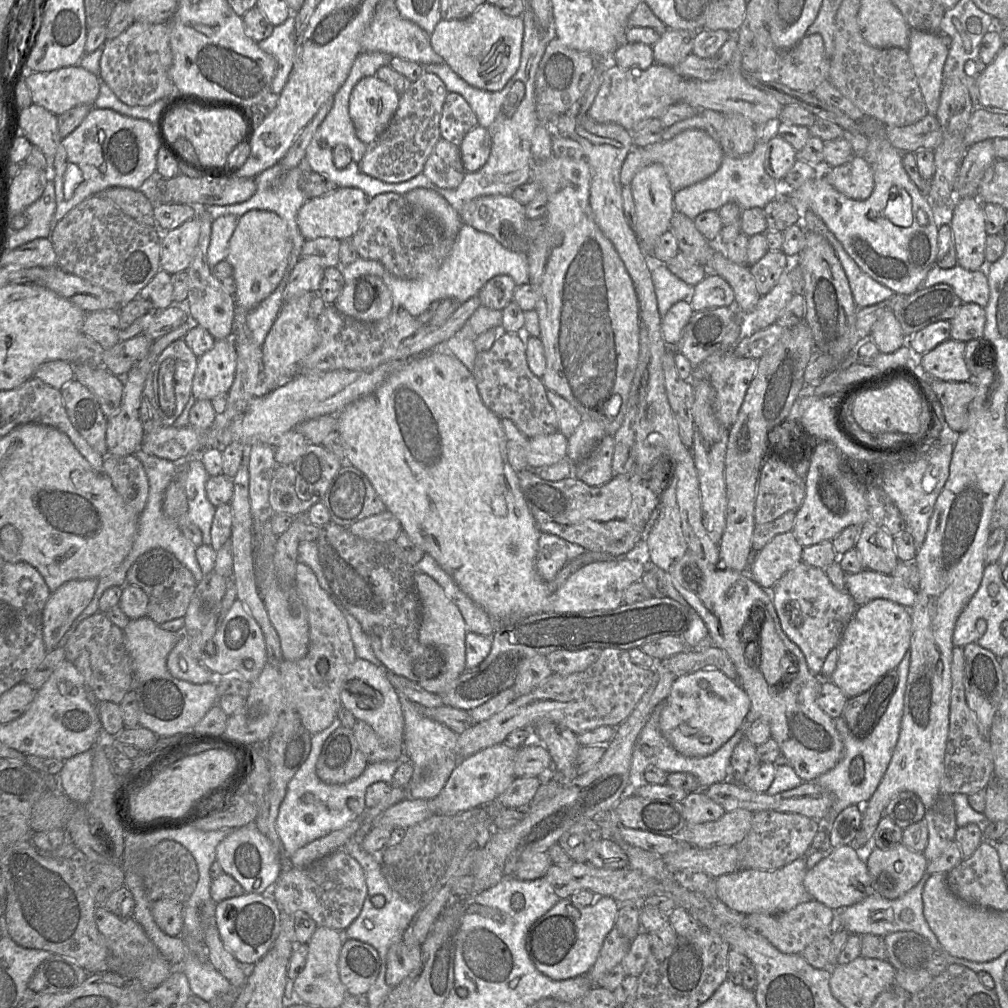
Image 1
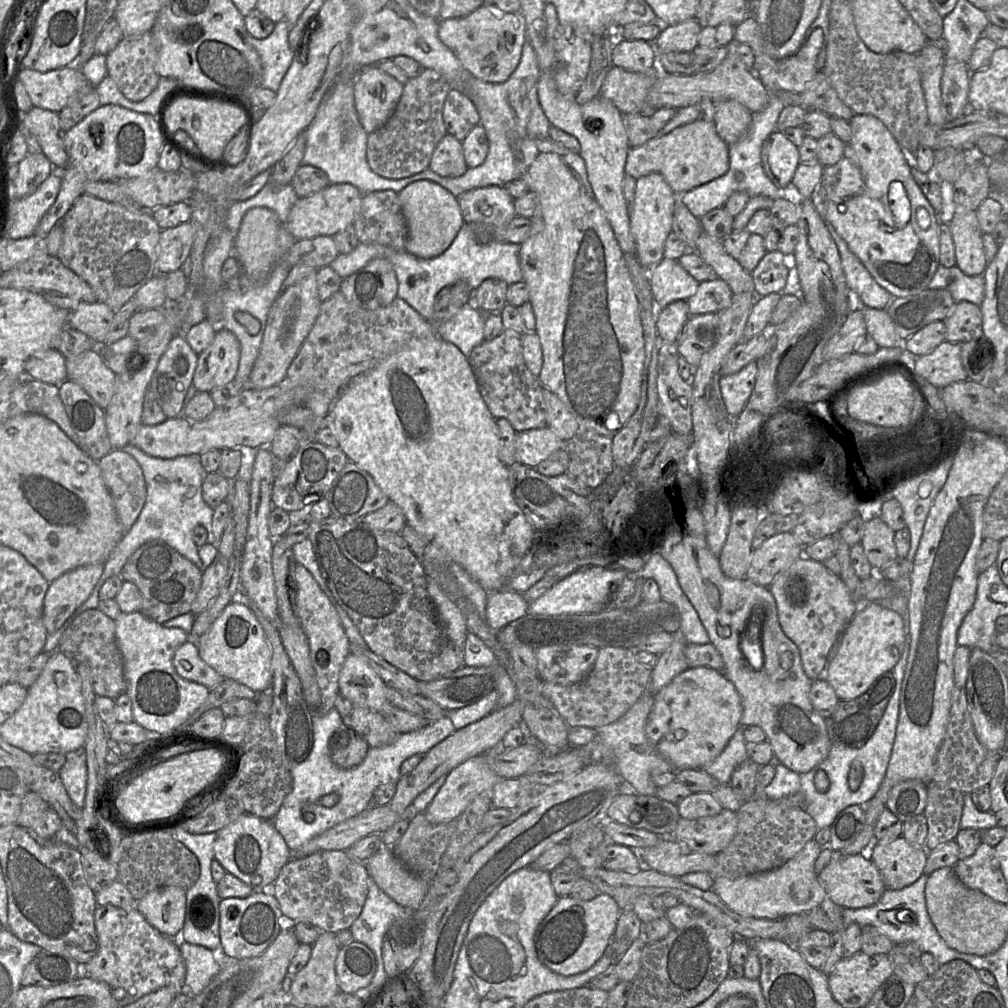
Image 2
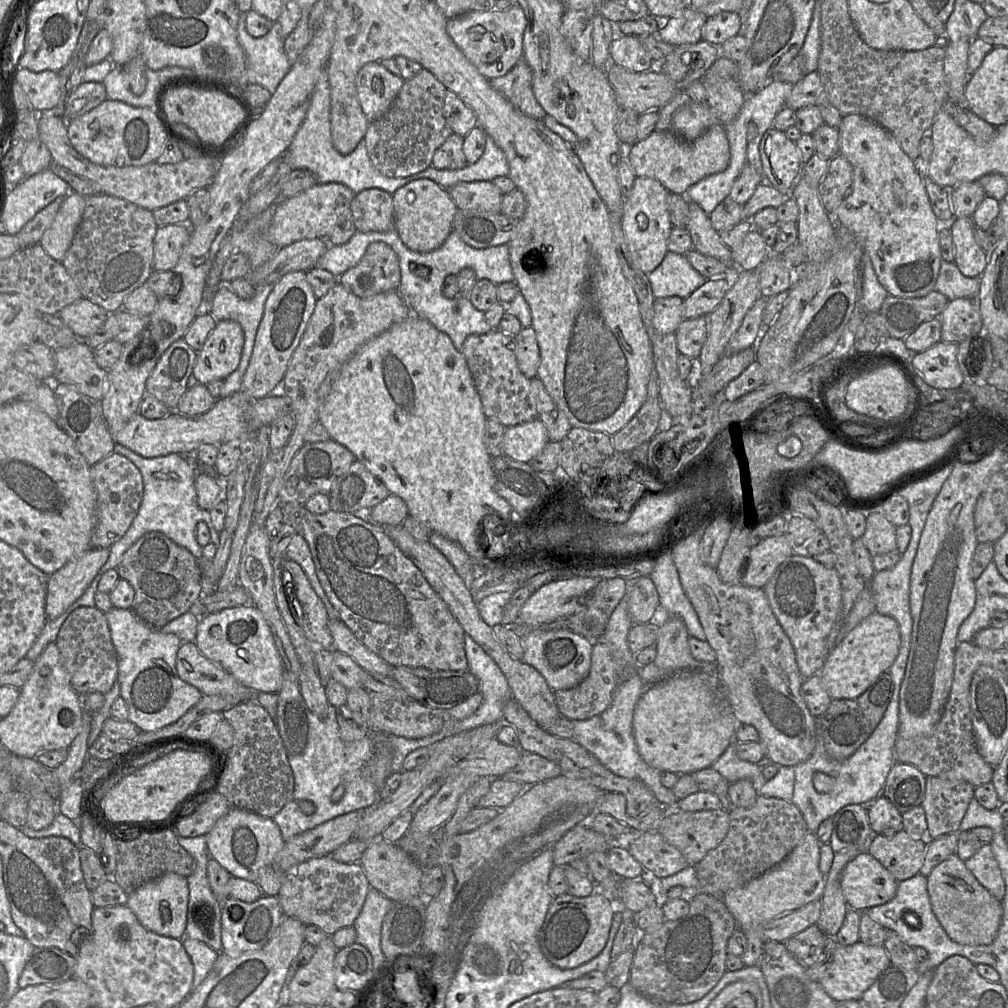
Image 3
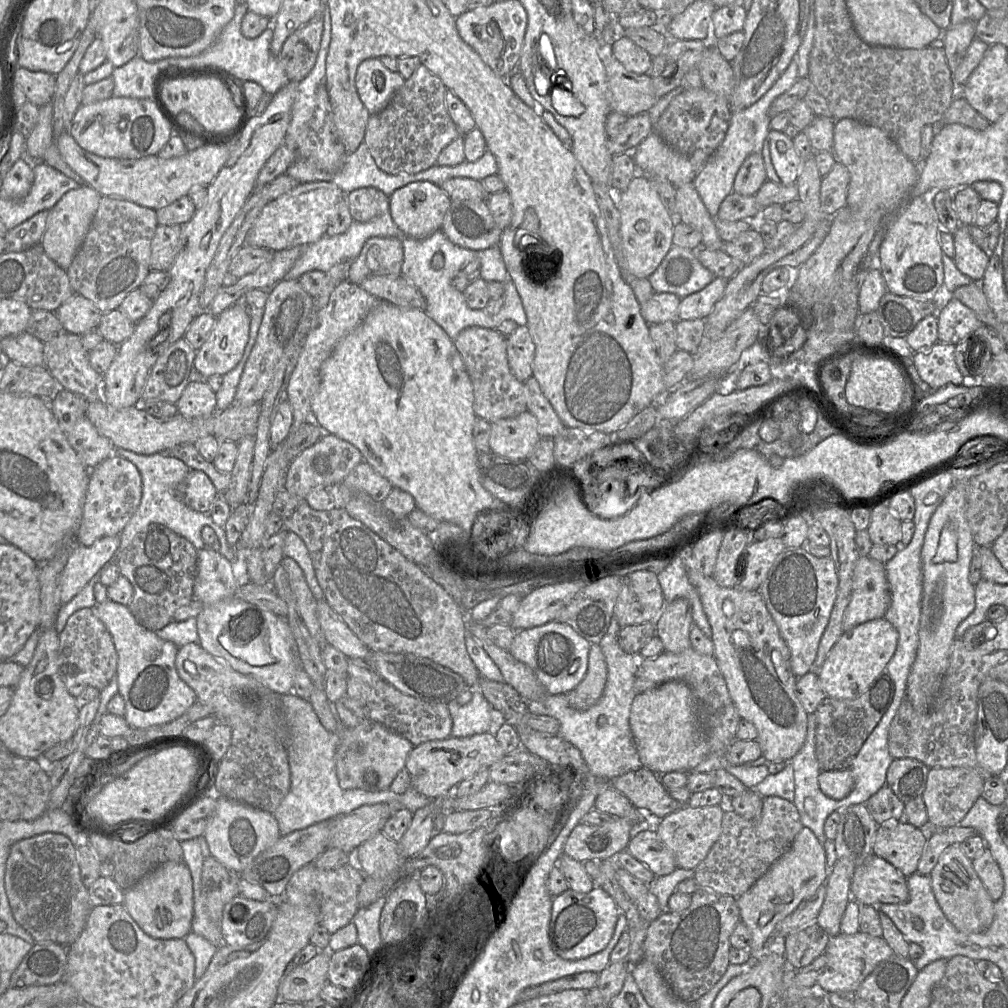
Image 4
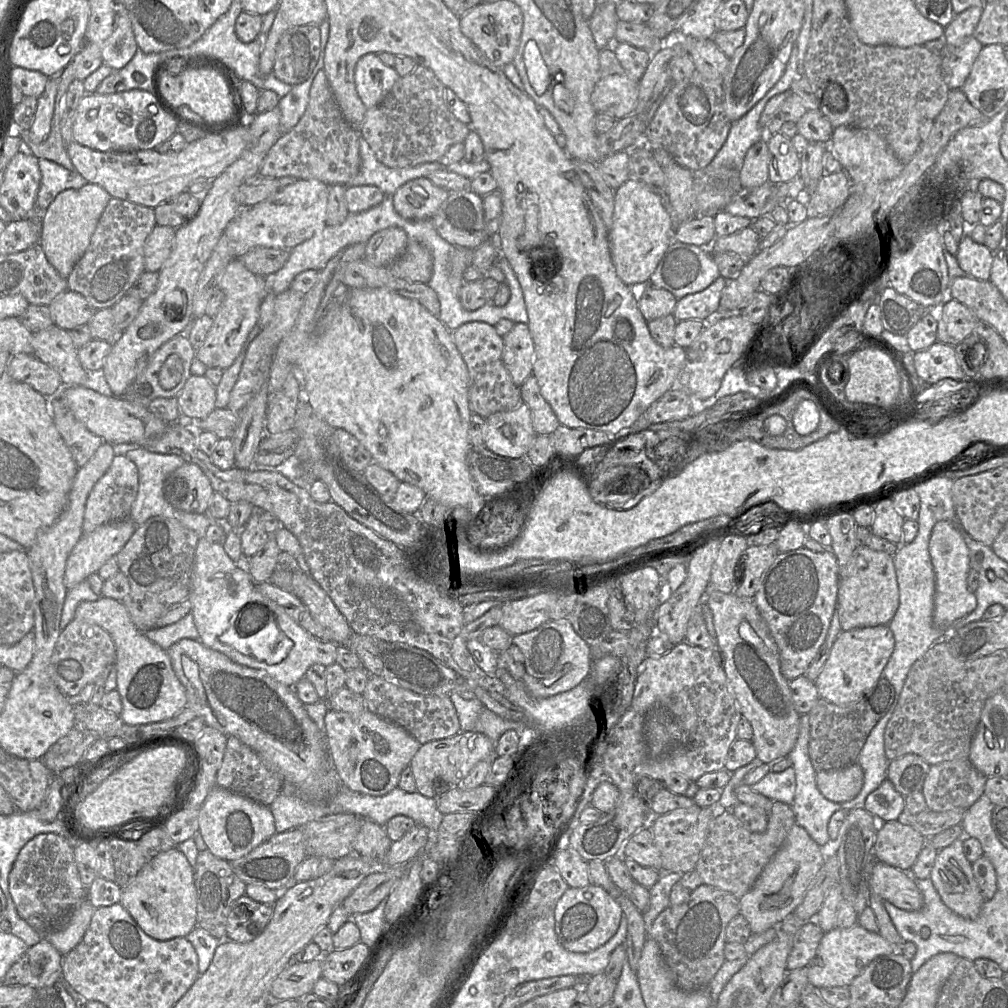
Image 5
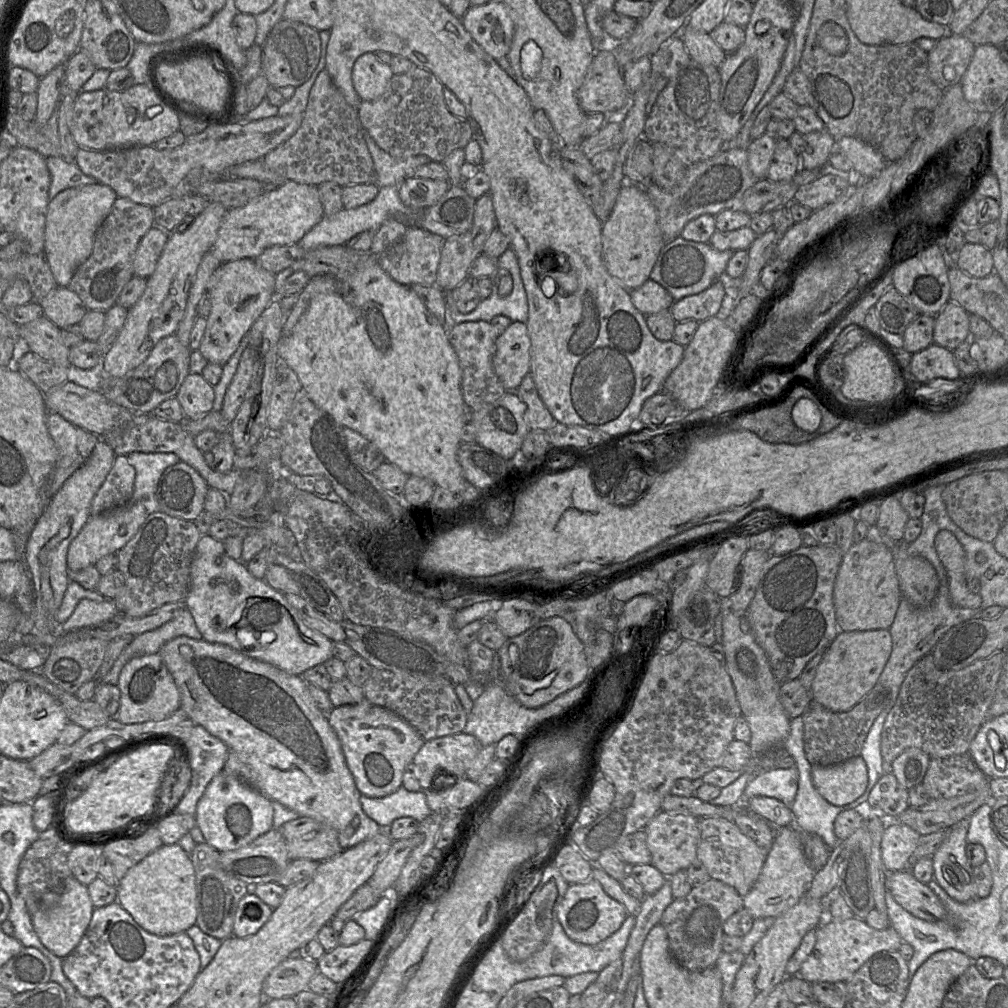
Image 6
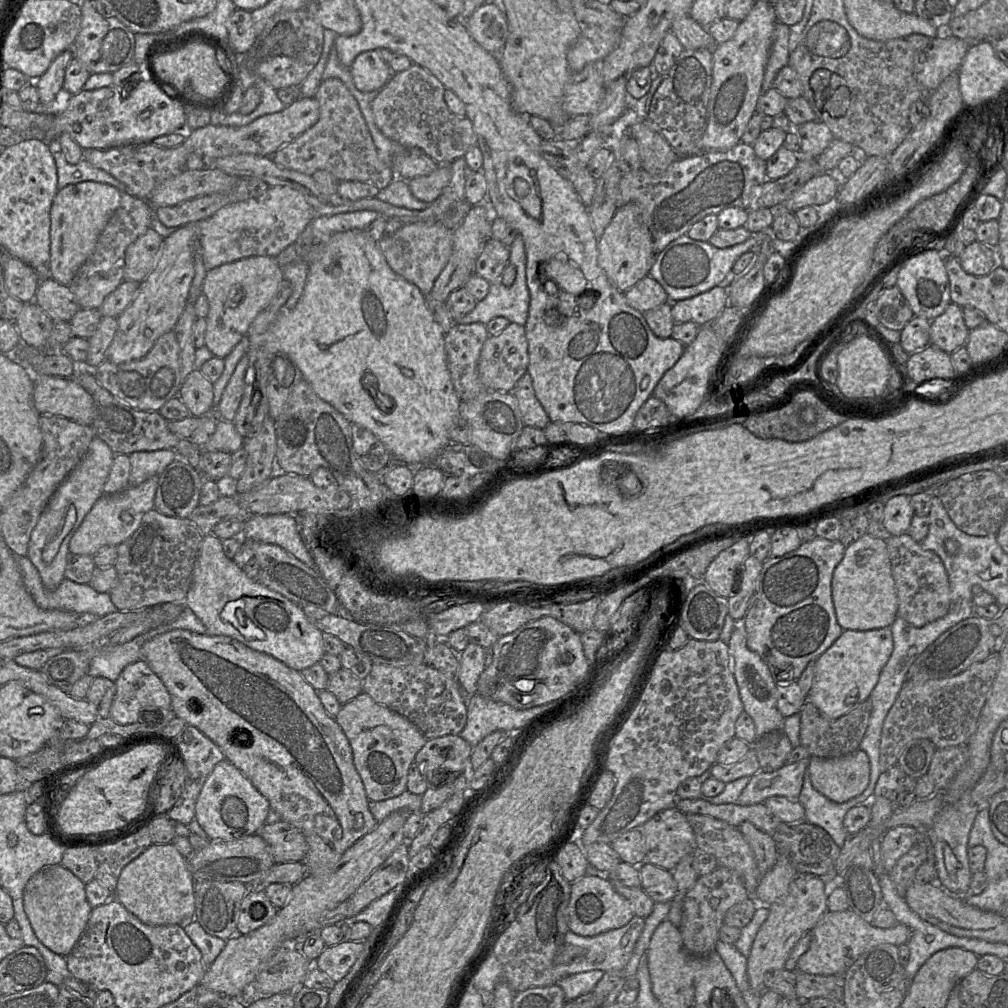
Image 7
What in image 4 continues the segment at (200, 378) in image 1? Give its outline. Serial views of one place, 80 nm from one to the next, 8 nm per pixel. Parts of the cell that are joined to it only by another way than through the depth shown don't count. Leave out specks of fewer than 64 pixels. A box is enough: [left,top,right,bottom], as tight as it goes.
[193,301,250,378]

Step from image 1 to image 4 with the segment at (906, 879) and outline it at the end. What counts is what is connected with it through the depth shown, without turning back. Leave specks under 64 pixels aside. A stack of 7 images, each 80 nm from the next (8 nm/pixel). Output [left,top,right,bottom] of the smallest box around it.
[873,820,927,877]

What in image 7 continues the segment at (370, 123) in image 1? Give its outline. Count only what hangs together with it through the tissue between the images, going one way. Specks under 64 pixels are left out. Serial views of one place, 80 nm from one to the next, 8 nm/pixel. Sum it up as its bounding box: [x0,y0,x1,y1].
[351,50,393,92]

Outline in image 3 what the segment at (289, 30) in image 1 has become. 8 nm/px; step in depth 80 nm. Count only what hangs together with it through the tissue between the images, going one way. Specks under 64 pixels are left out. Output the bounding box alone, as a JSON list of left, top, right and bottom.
[237,11,291,94]

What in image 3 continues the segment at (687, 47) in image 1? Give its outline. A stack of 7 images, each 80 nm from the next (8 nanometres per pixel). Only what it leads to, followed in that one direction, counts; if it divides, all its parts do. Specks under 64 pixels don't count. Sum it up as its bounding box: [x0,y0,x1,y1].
[658,8,707,46]

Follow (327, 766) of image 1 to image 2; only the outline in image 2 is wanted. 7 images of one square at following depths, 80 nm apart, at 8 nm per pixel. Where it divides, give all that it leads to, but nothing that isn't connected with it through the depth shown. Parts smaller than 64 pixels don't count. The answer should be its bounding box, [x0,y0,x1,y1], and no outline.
[329,717,368,769]

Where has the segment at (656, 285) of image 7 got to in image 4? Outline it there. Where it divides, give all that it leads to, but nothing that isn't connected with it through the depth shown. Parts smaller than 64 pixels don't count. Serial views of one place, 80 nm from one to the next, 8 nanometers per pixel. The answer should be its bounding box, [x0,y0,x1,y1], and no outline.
[640,293,680,324]

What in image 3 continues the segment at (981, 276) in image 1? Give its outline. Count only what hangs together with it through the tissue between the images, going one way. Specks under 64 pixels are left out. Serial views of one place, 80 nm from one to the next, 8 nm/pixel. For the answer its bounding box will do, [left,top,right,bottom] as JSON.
[935,260,980,304]

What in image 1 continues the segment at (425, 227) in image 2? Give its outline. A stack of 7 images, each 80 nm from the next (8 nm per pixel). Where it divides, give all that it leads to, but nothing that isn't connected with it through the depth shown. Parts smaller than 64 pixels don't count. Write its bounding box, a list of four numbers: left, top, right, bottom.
[406,188,464,241]

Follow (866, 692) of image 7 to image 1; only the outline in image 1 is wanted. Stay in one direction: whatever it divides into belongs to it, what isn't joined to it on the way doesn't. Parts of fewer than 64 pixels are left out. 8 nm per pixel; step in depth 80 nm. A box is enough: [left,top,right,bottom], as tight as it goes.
[830,599,912,698]

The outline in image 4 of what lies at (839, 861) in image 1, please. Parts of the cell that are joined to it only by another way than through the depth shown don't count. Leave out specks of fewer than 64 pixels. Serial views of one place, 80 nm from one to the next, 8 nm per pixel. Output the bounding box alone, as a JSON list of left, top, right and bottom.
[851,854,909,905]

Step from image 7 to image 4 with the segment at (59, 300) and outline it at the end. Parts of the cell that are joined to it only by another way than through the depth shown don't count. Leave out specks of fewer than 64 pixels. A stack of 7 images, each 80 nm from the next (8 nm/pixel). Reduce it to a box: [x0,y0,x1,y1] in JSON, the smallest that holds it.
[54,294,103,336]

